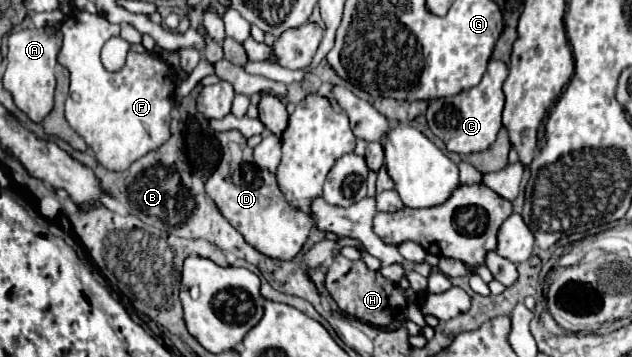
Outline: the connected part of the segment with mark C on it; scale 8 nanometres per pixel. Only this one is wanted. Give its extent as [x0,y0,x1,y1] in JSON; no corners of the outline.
[427,60,507,154]

